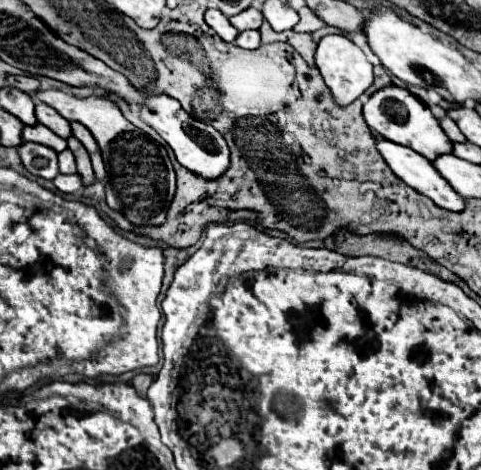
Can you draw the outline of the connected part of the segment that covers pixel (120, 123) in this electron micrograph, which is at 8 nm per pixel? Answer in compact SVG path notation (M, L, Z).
M41 89L33 93L35 101L43 101L69 121L83 123L99 143L107 167L107 205L121 211L135 225L159 225L165 221L167 207L175 195L175 173L163 145L141 133L129 123L119 107L107 97L79 99L57 89Z

